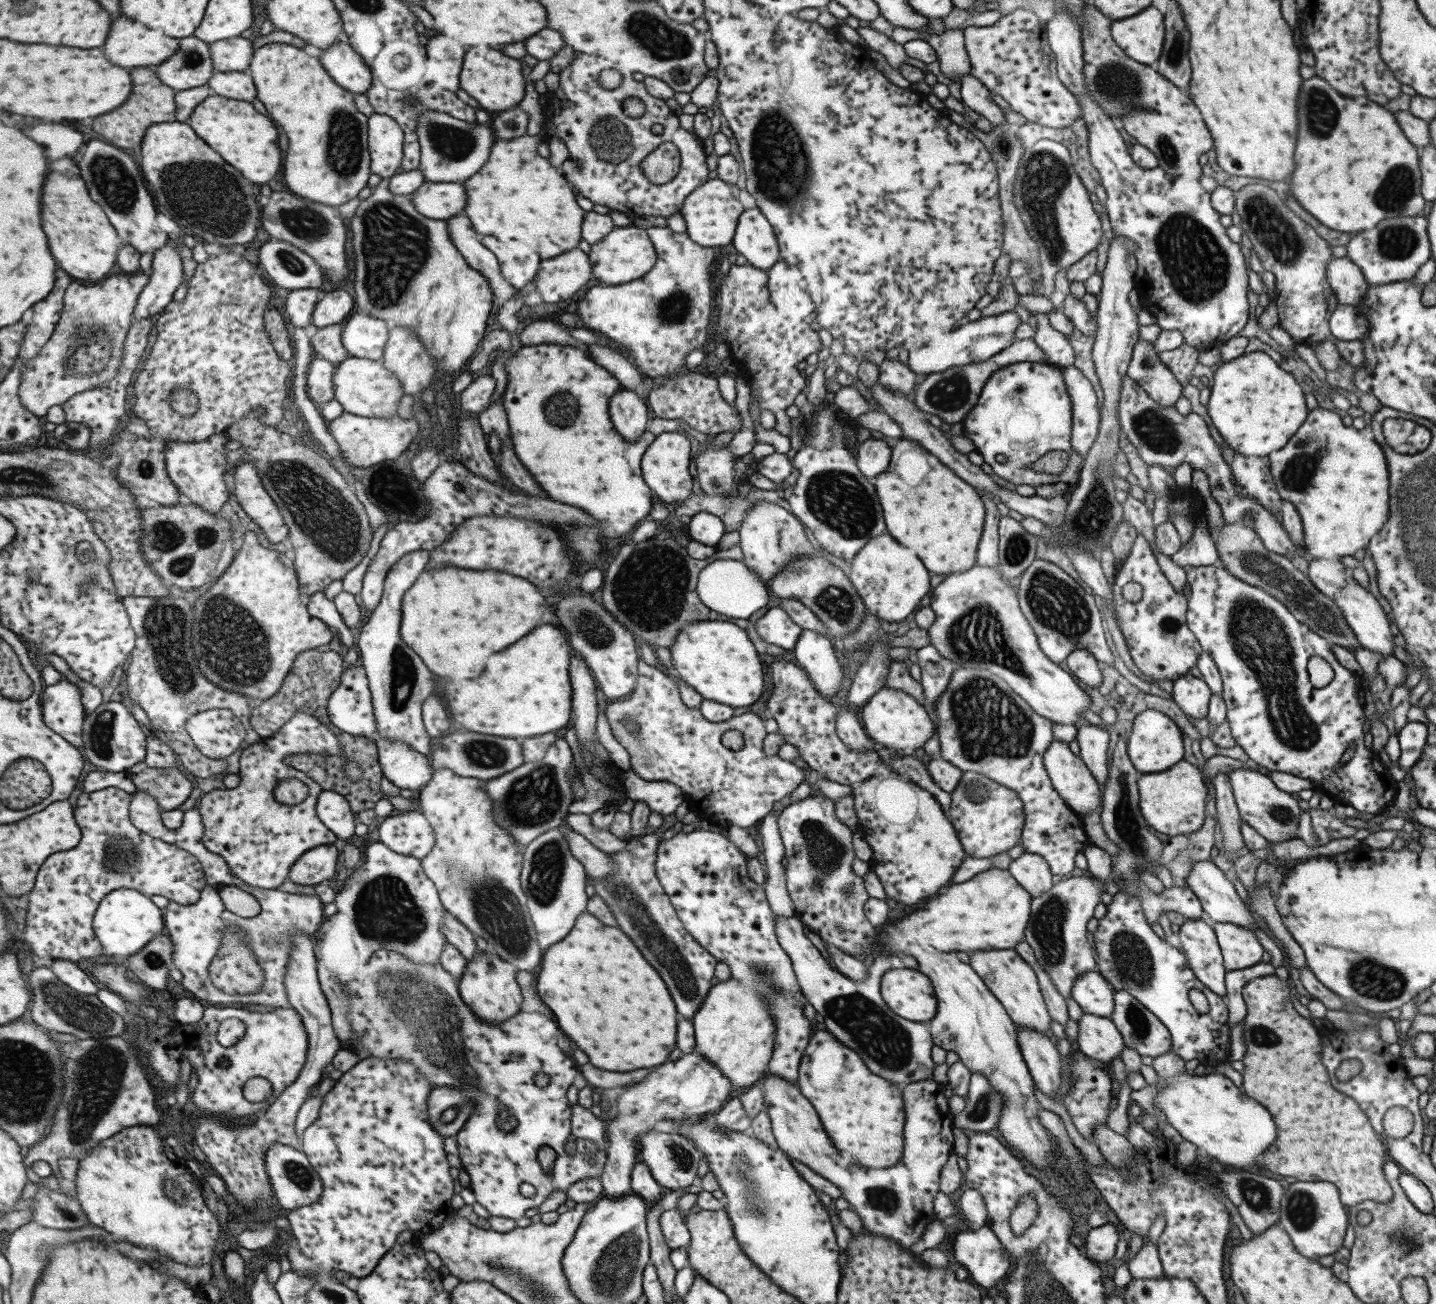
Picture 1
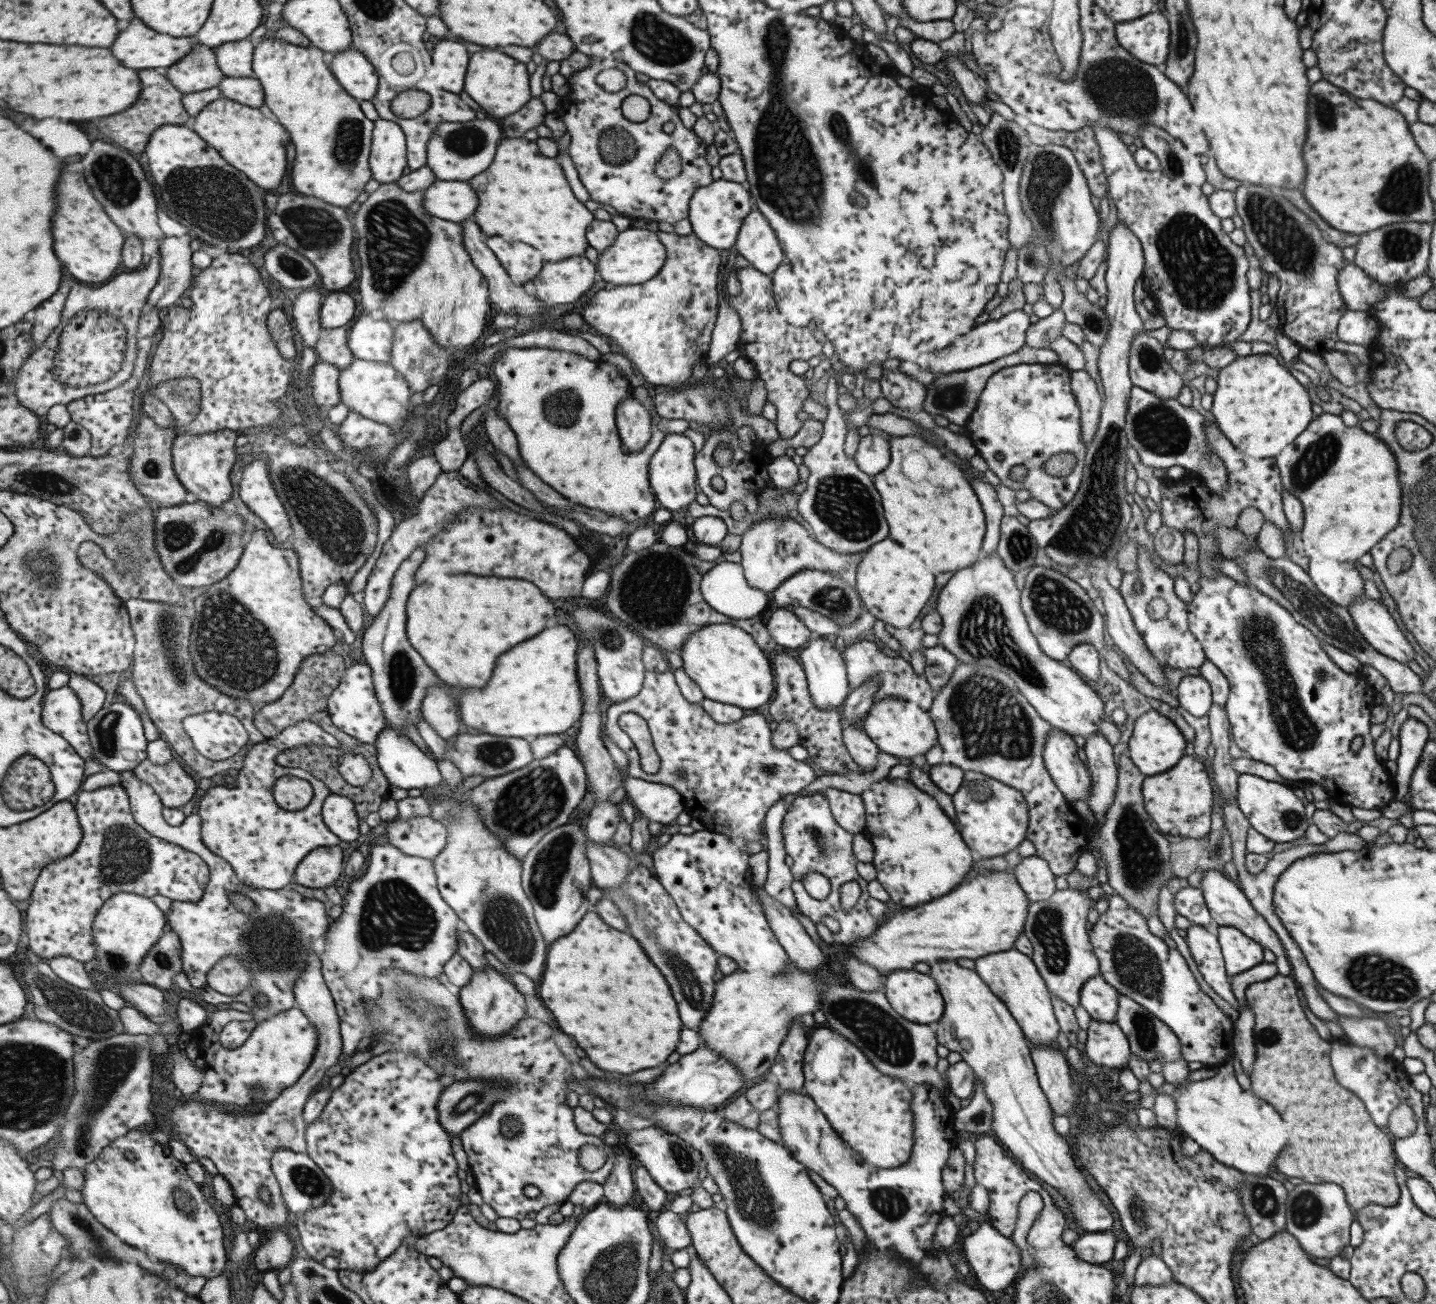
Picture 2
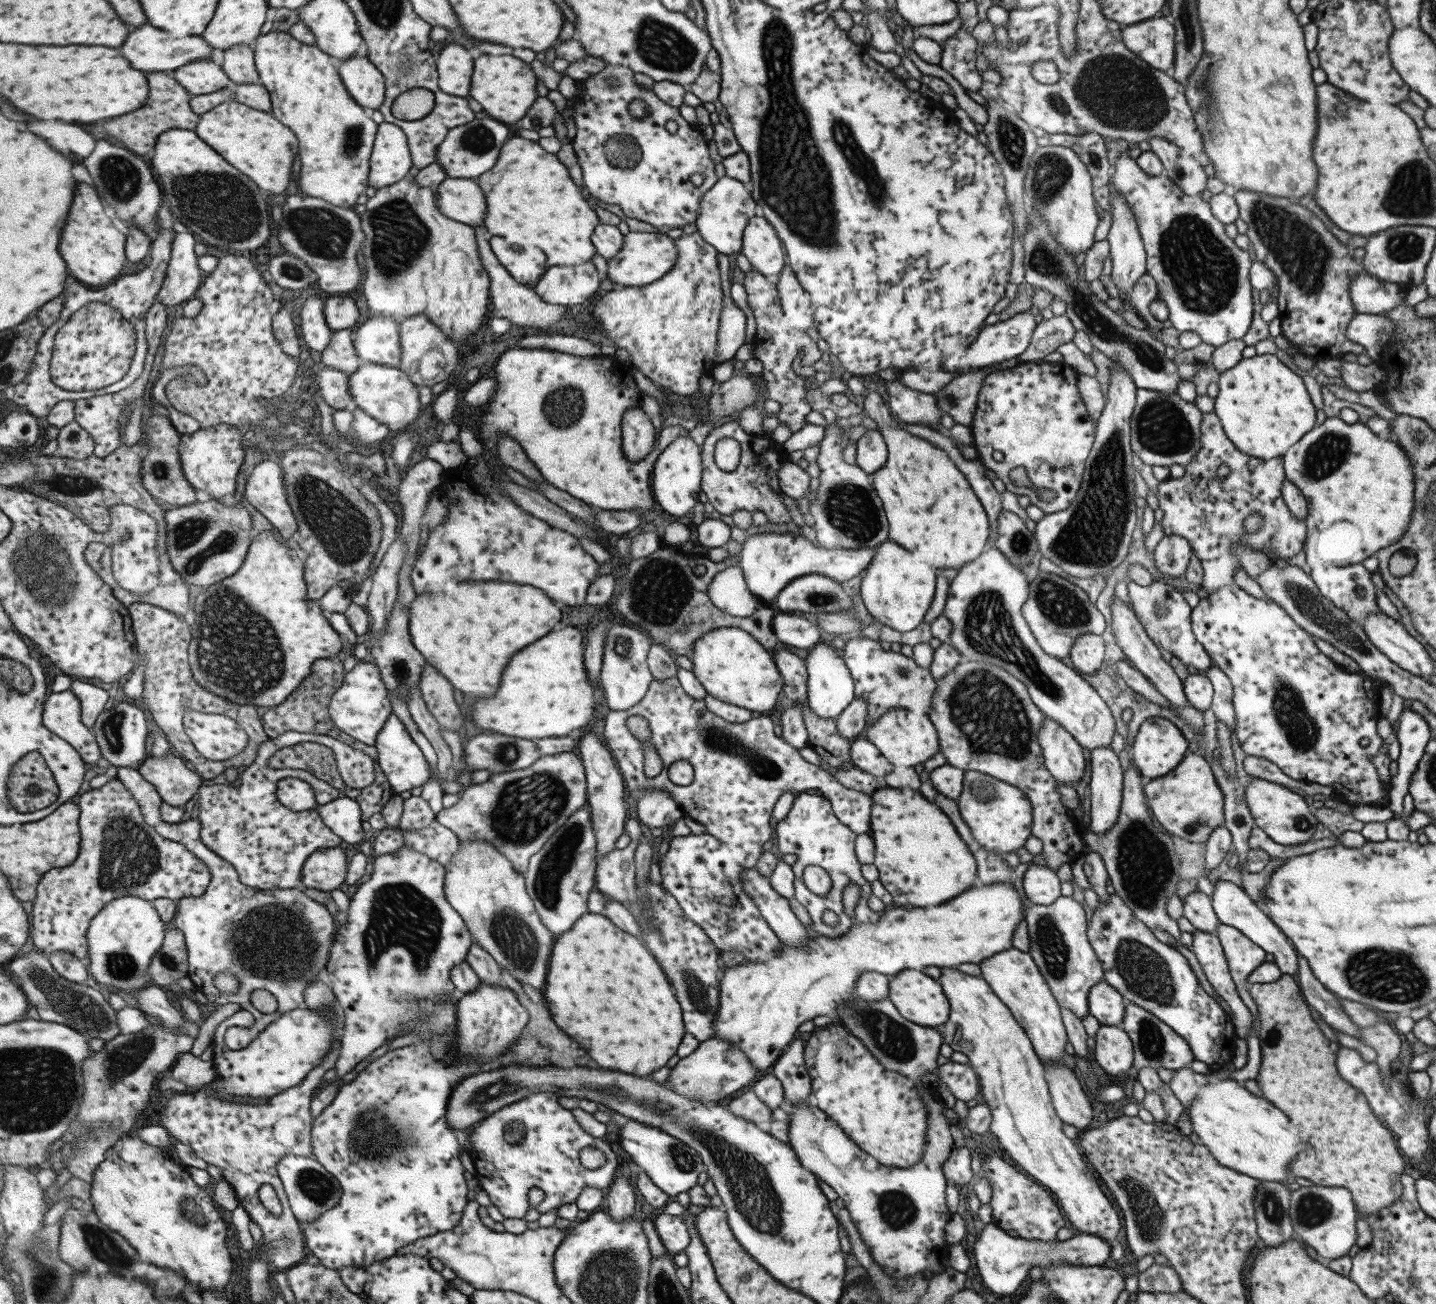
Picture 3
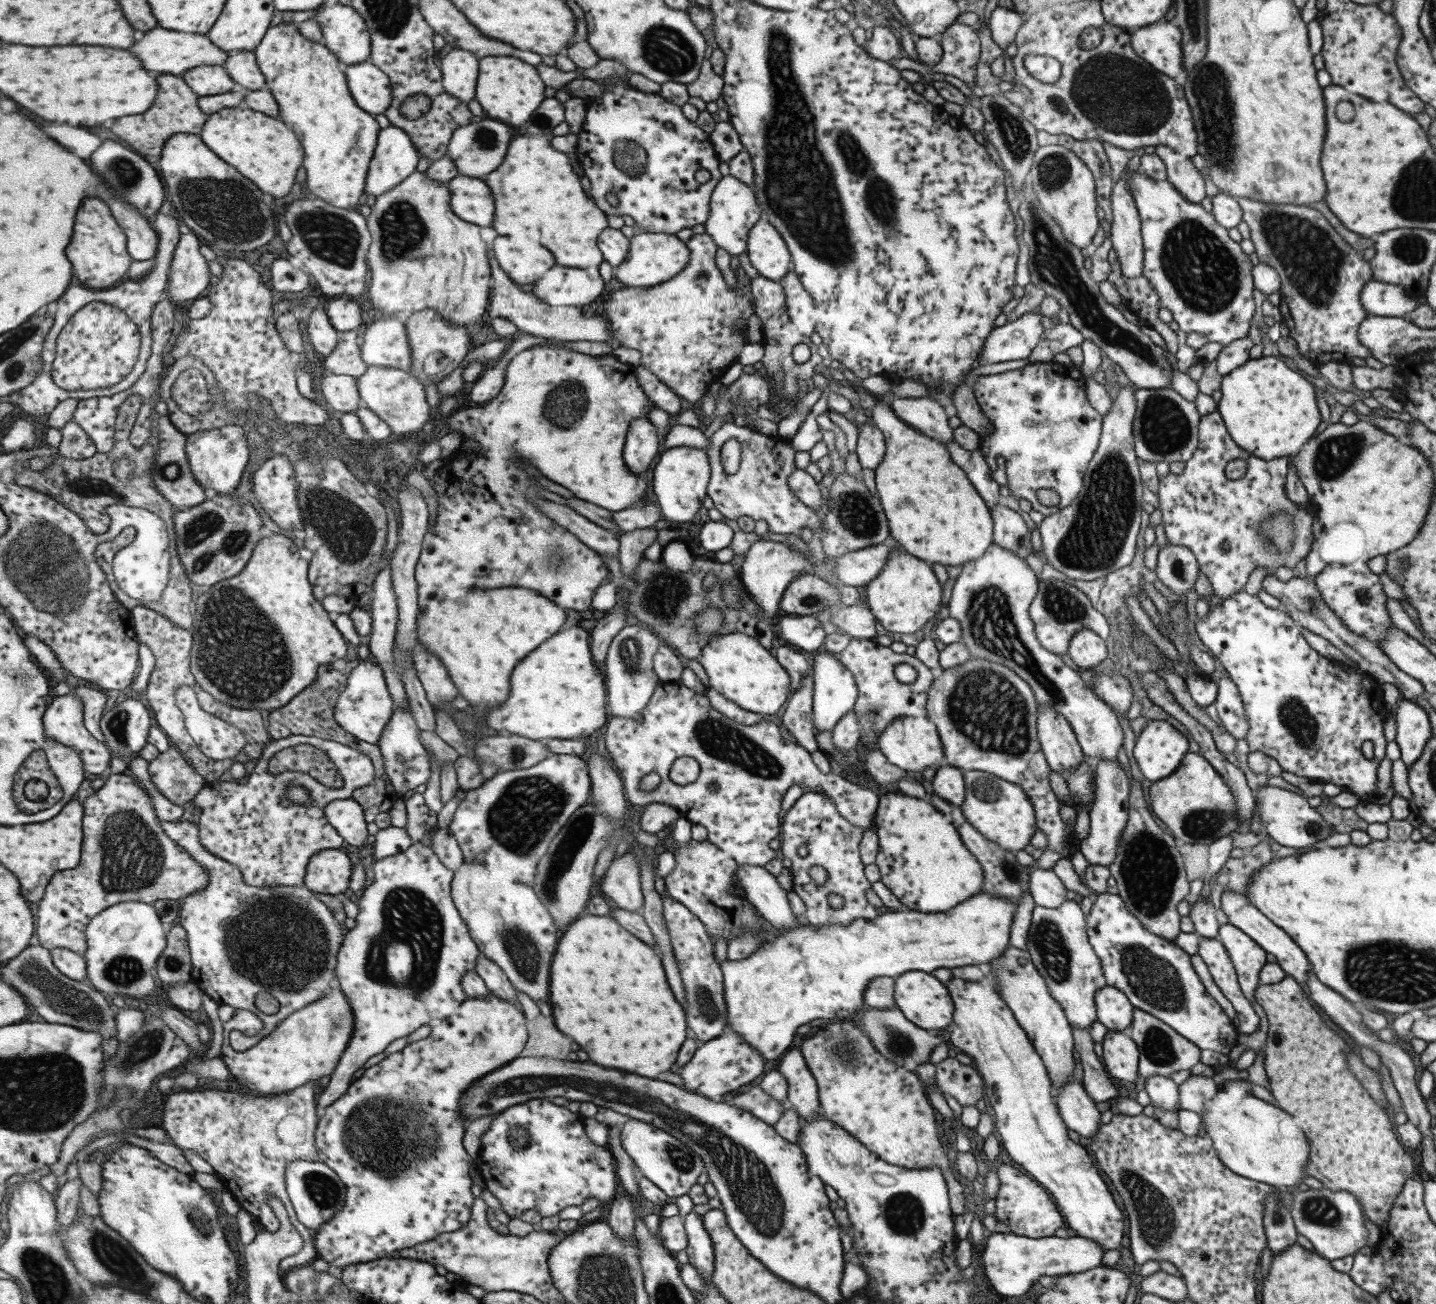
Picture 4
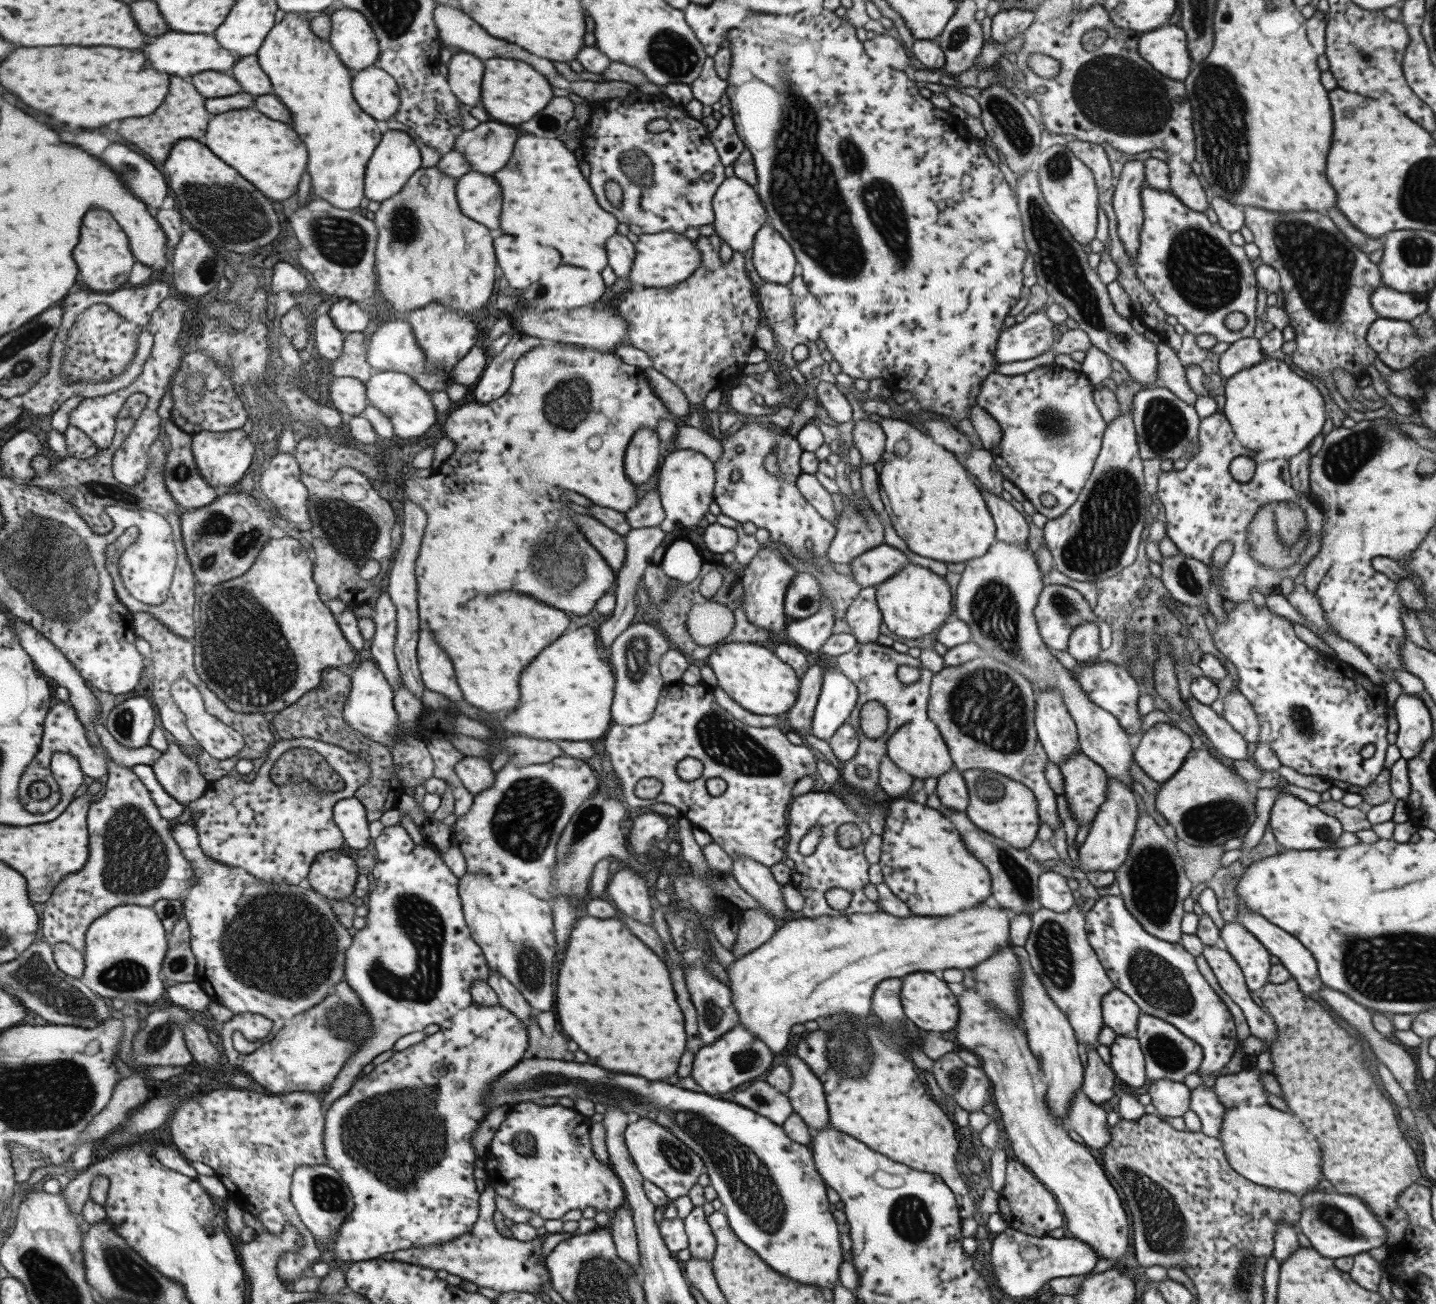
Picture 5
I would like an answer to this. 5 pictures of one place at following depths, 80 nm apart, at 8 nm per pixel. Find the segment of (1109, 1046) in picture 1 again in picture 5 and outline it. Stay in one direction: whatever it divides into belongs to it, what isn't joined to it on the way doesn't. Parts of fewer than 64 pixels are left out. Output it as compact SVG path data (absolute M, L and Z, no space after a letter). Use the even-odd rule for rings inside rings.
M1117 1035L1109 1047L1108 1067L1113 1071L1117 1081L1139 1088L1145 1082L1143 1053L1136 1038Z

